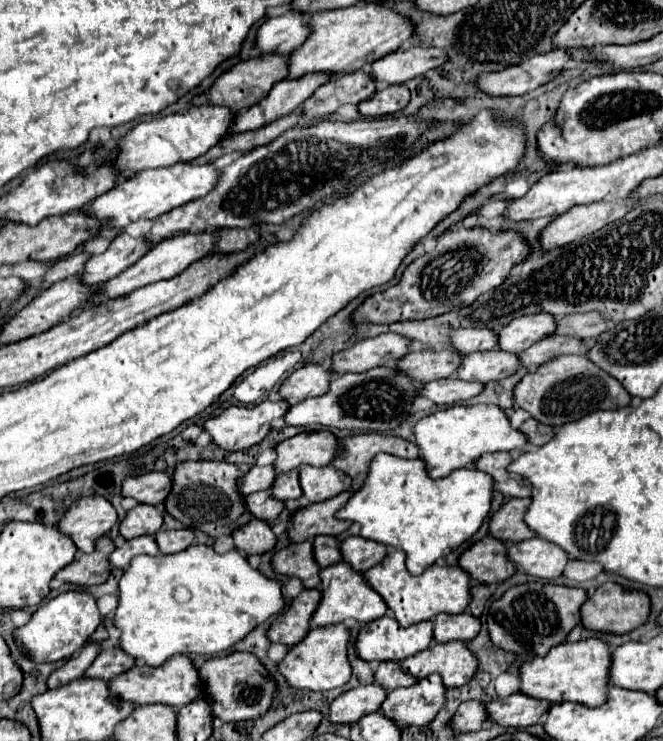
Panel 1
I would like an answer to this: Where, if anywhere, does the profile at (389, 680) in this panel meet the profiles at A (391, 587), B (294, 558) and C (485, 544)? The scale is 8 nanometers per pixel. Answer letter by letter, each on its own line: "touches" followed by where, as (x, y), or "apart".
A: apart
B: apart
C: apart

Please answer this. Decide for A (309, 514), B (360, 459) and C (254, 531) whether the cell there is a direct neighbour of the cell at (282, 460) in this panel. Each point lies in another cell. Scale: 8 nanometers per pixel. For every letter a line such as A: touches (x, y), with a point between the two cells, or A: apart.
A: apart
B: touches (337, 452)
C: apart

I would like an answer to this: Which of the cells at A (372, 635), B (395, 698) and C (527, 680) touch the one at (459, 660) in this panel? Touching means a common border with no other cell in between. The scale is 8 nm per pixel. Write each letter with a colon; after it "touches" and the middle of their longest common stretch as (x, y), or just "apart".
A: touches (416, 653)
B: touches (439, 675)
C: apart

